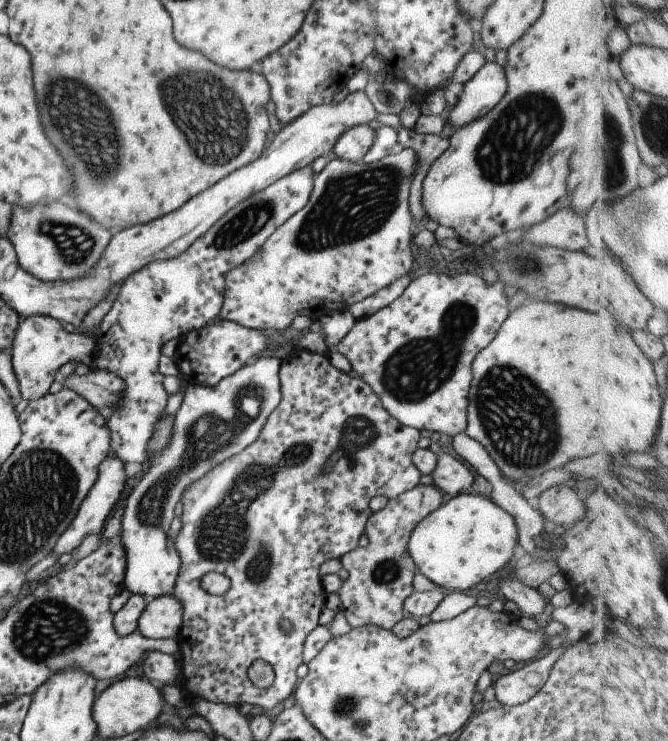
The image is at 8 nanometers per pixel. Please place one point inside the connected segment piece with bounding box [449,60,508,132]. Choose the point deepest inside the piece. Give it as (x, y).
(488, 86)

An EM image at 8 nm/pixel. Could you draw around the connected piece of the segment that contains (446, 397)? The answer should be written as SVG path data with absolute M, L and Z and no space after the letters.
M432 269L431 273L425 273L418 276L418 278L414 278L408 284L408 288L404 290L402 296L396 298L394 302L391 302L388 306L376 312L376 314L372 314L368 318L356 319L352 330L349 330L348 334L336 344L334 351L344 354L350 362L351 370L366 381L368 386L371 386L372 390L380 397L381 403L390 416L393 416L406 426L416 428L416 430L423 432L423 434L431 435L432 437L438 437L440 434L443 434L454 438L458 434L466 433L466 428L468 428L467 406L468 390L470 390L470 383L472 382L472 363L476 356L494 340L498 329L502 326L502 322L509 315L508 305L511 298L508 298L506 294L508 288L500 278L497 278L493 285L489 285L482 276L477 274L462 273L450 275L446 271L436 273Z

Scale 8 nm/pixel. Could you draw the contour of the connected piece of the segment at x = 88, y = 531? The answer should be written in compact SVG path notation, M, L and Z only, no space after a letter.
M109 455L98 468L98 478L91 490L88 491L86 498L80 503L78 512L74 517L74 520L70 523L70 526L66 528L64 534L58 538L56 546L54 546L54 556L62 556L62 554L71 553L74 548L78 548L82 544L84 538L88 536L101 534L105 527L108 515L111 514L112 509L116 506L116 503L120 500L122 491L126 485L132 483L127 478L124 470L124 464L116 458L116 456Z

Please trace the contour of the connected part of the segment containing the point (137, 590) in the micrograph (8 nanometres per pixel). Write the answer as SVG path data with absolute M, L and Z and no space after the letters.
M268 353L240 368L238 372L224 377L216 385L189 384L187 386L180 409L174 415L170 442L166 444L166 448L160 452L160 456L151 464L140 482L133 482L135 489L126 500L120 538L126 550L124 586L130 592L139 595L148 594L152 598L173 594L182 559L176 550L175 539L170 535L170 523L181 507L182 492L200 476L204 476L208 470L242 452L260 436L266 419L276 410L281 399L280 364L282 362L277 355Z

